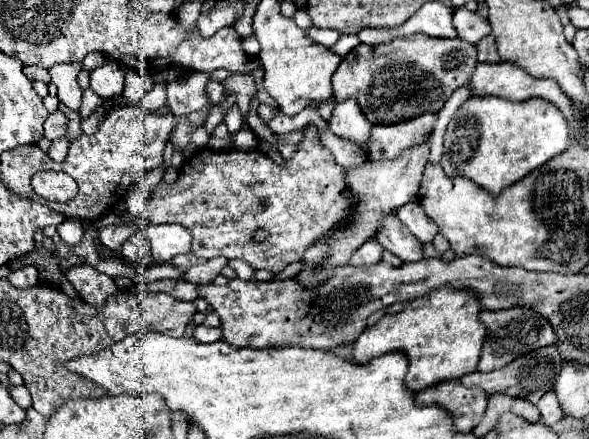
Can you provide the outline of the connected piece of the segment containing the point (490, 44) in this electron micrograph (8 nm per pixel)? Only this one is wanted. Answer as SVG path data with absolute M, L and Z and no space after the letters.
M487 35L477 43L477 59L481 63L497 63L501 61L498 49L496 49L494 35Z

